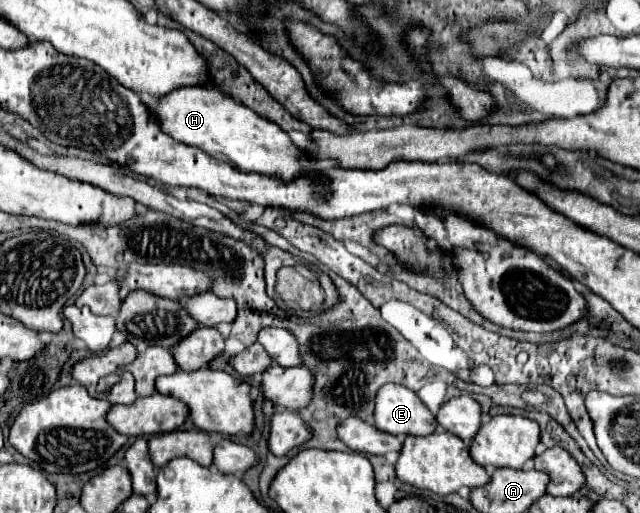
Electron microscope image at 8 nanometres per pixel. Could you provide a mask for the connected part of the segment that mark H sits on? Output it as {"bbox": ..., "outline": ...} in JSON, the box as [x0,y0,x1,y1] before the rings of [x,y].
{"bbox":[152,85,308,179],"outline":[[[188,85],[172,89],[170,93],[154,99],[152,115],[156,115],[160,129],[172,139],[200,147],[214,159],[232,163],[232,167],[240,171],[280,175],[282,179],[292,179],[292,175],[308,171],[306,167],[300,167],[298,157],[302,151],[290,143],[286,131],[214,87]]]}

